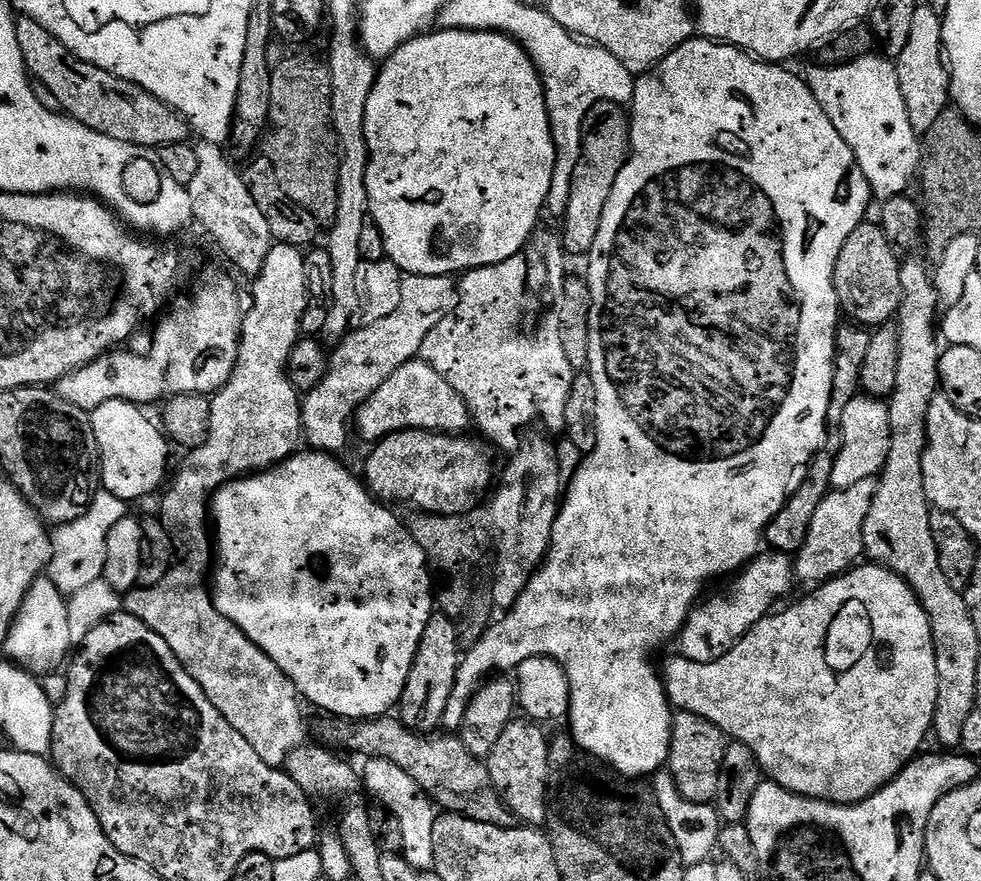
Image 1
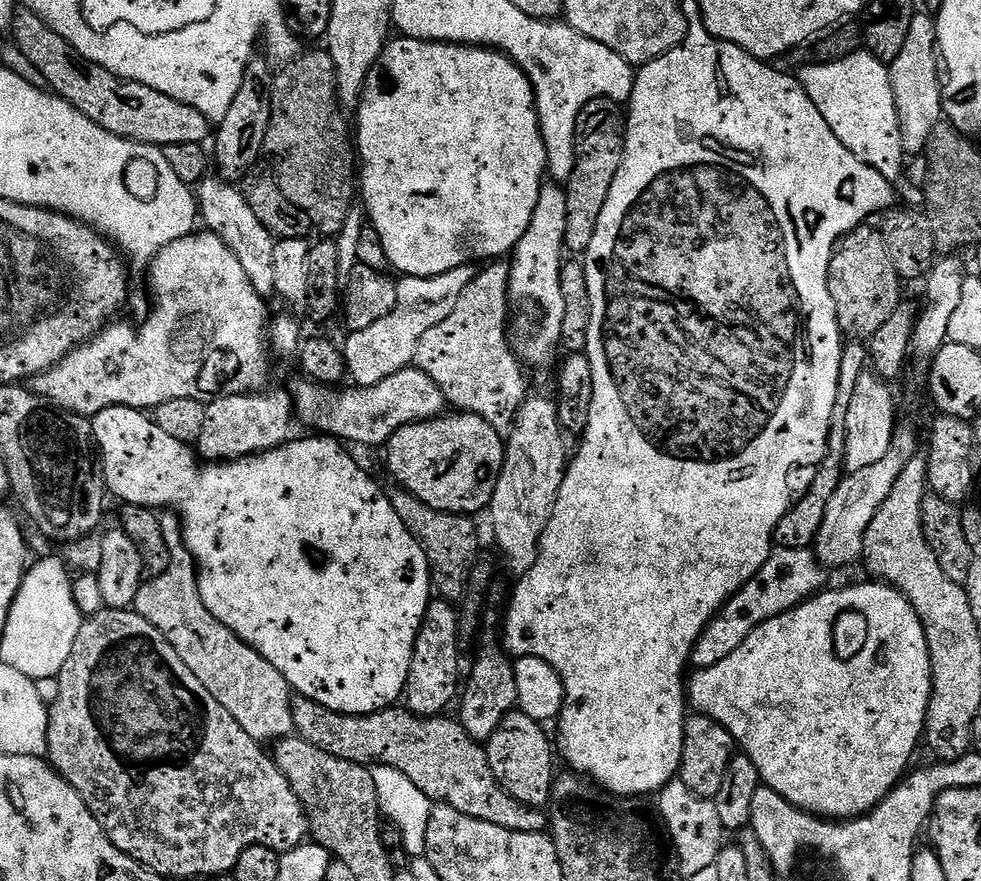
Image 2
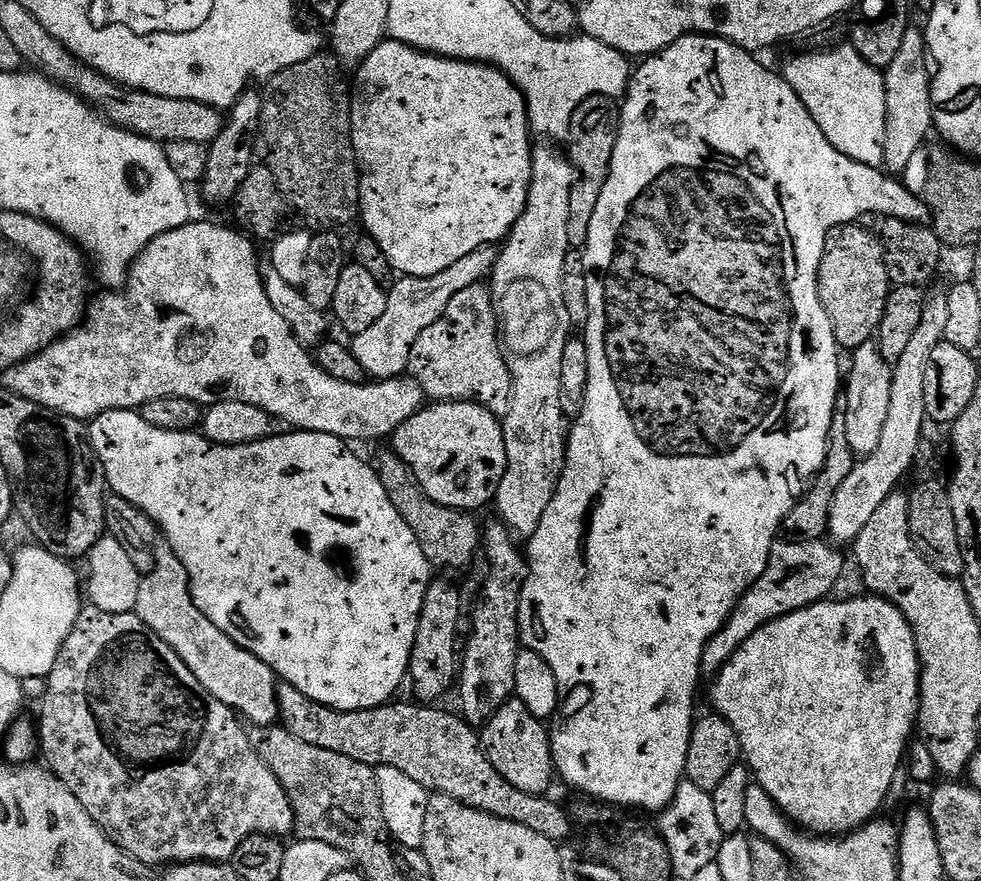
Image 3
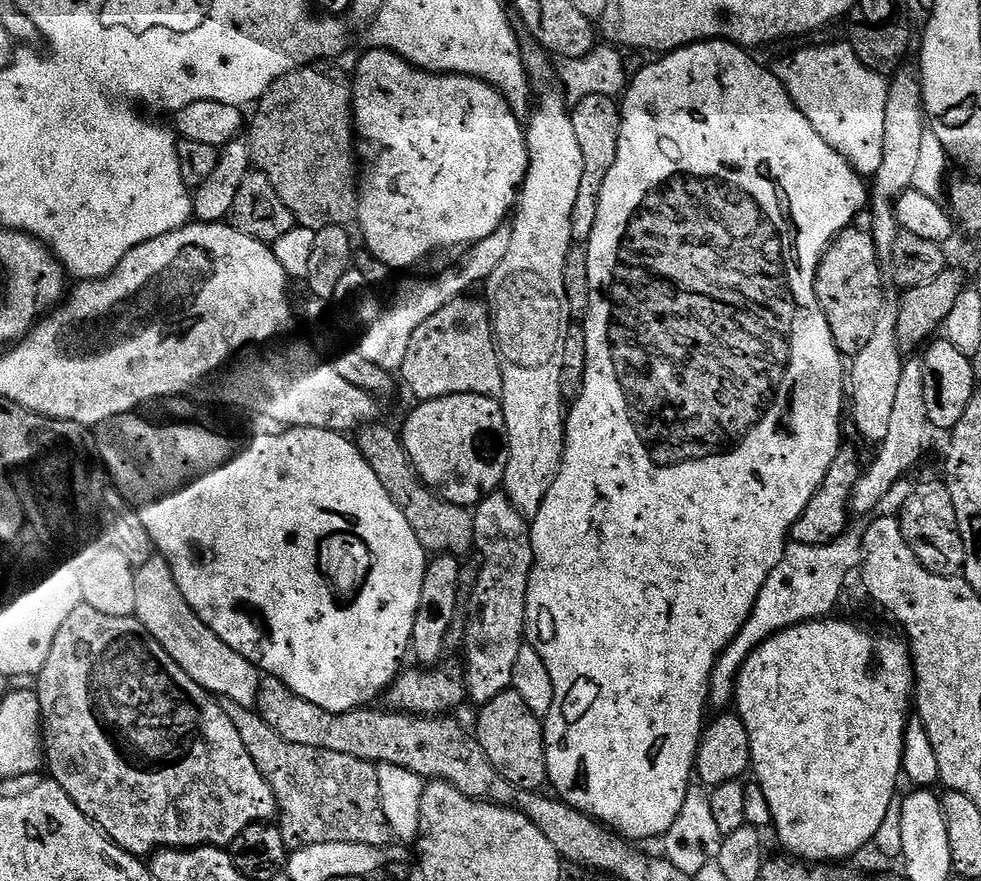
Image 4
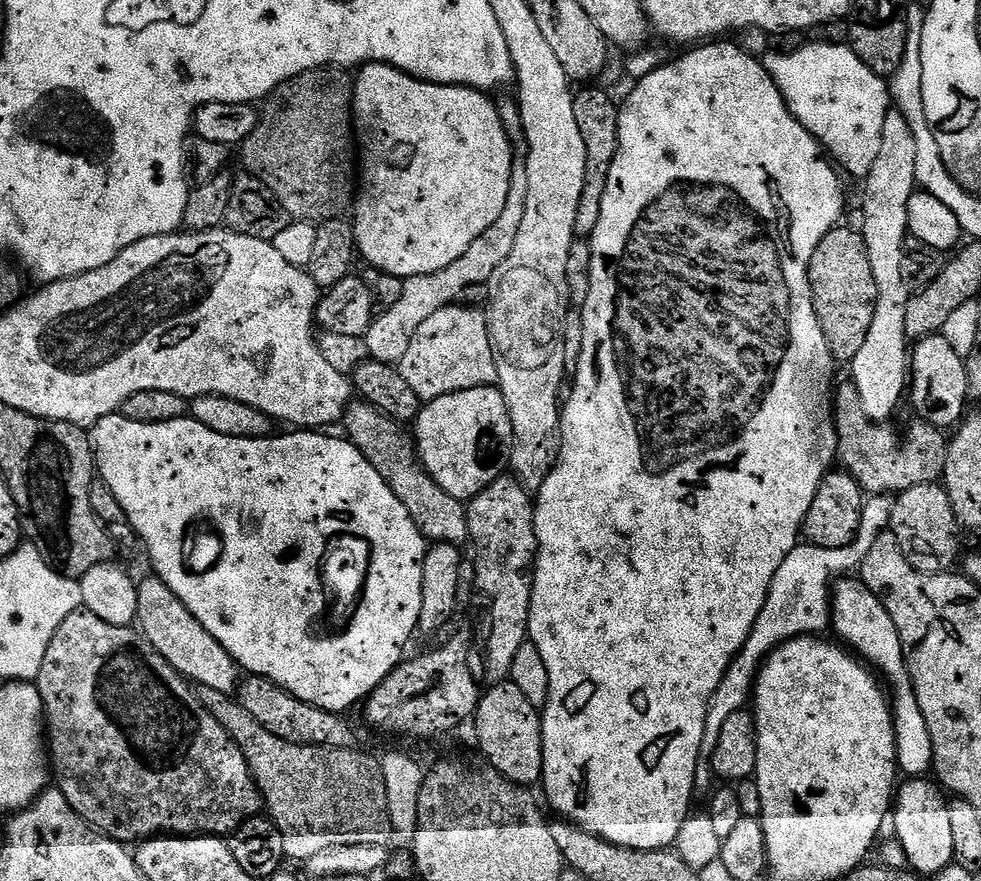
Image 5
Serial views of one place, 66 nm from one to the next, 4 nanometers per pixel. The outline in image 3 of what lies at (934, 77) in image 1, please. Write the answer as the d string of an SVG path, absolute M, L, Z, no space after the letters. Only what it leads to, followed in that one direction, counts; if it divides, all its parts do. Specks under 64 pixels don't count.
M909 27L906 38L902 38L902 50L898 50L894 62L883 69L886 86L886 110L888 111L888 155L886 168L889 173L903 174L915 156L921 155L928 131L933 131L932 82L928 42L923 31Z

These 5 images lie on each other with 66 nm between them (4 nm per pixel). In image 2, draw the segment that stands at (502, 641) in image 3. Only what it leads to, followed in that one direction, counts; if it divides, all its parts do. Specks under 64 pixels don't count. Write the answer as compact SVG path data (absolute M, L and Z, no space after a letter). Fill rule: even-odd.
M485 631L480 638L476 658L466 678L461 691L458 705L460 713L458 719L463 726L464 732L470 734L475 740L486 742L492 736L494 730L501 724L502 718L516 708L518 688L515 685L513 663L505 649L497 642L498 636ZM496 640L496 642L495 642ZM509 659L509 660L508 660ZM468 680L468 682L467 682Z

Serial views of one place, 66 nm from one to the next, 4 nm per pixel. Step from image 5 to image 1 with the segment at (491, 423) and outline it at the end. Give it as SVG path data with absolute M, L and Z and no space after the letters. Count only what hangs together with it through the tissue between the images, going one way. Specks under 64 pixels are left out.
M407 428L405 432L395 432L384 437L373 447L376 449L369 454L368 465L365 466L364 472L362 471L368 491L381 501L397 500L400 504L412 504L408 506L421 512L436 512L440 516L469 514L468 512L474 511L483 502L484 495L486 500L493 487L491 456L493 453L483 439L471 440L470 437L468 434L427 432L417 428Z

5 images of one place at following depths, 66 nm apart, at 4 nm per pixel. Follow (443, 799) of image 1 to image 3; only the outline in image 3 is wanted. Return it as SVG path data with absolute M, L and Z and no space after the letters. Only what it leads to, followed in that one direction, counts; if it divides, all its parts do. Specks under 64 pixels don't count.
M283 682L277 683L276 702L278 704L279 723L294 738L302 738L310 746L318 746L322 750L334 750L334 754L342 754L354 762L368 764L371 768L393 768L402 770L409 778L414 778L418 786L422 786L430 794L438 796L452 796L459 804L470 806L479 812L490 814L494 818L502 818L510 822L518 822L522 826L530 826L534 834L542 834L546 838L557 842L563 842L571 832L574 832L574 824L567 811L563 812L554 801L548 800L547 795L534 796L510 786L498 770L486 758L484 747L480 745L480 737L474 728L455 711L443 712L440 706L421 706L419 703L396 704L389 702L381 708L367 708L357 712L336 712L333 708L322 706L306 694L302 694L294 686Z

